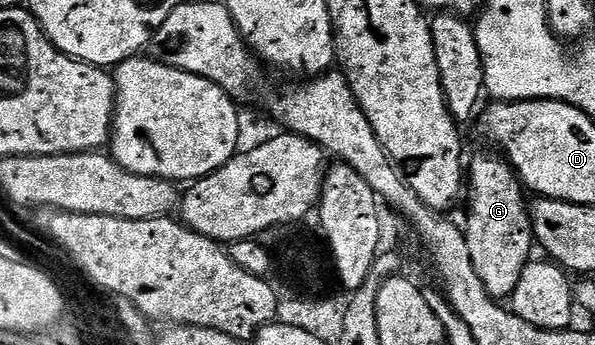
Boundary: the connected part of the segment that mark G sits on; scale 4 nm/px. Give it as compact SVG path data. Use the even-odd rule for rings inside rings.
M496 152L493 153L481 153L477 158L474 159L473 162L470 163L470 165L468 162L467 197L469 193L469 218L467 218L466 221L463 221L463 228L465 231L465 238L467 239L467 248L471 250L471 263L475 263L475 275L479 275L479 279L483 279L483 283L487 287L490 297L494 299L509 299L512 298L515 287L519 283L519 275L523 275L523 267L529 264L531 260L531 254L529 254L529 252L531 252L532 249L535 249L535 238L533 235L533 221L531 218L529 218L530 206L527 204L527 201L525 205L525 196L527 196L527 193L522 186L521 178L518 177L516 171L513 169L512 165L505 160L504 156L498 155Z

